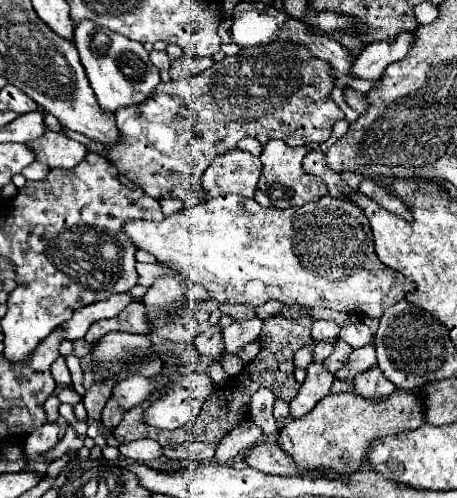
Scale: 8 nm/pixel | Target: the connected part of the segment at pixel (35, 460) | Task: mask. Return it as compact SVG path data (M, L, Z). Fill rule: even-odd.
M46 422L38 426L26 440L24 440L24 452L30 458L28 468L36 468L40 472L48 470L48 462L44 462L42 454L50 450L58 442L58 424L56 422Z

